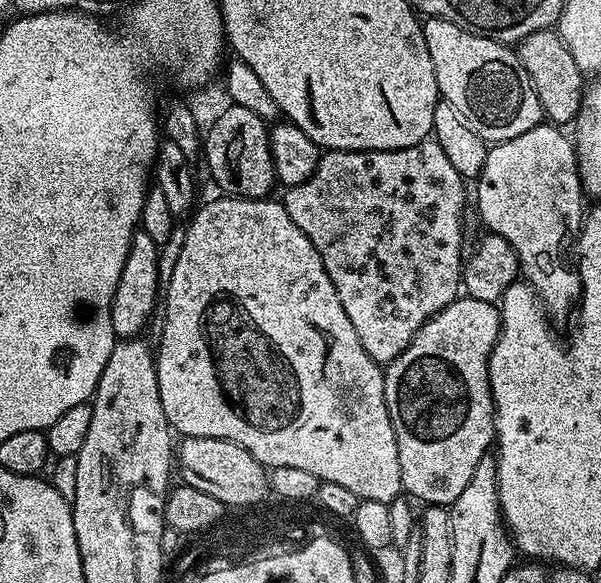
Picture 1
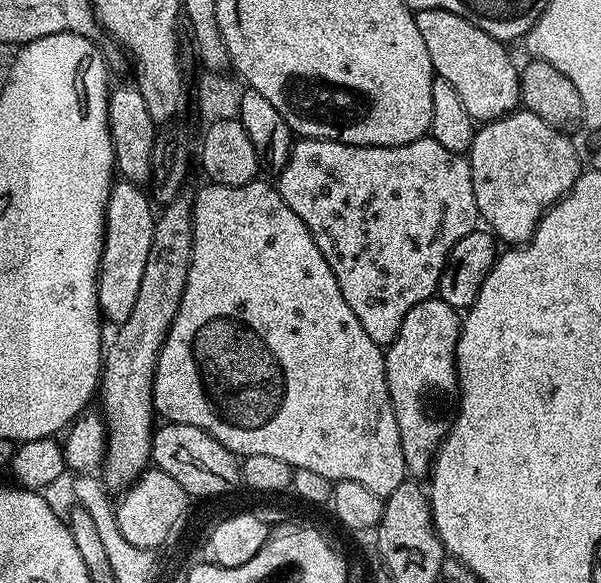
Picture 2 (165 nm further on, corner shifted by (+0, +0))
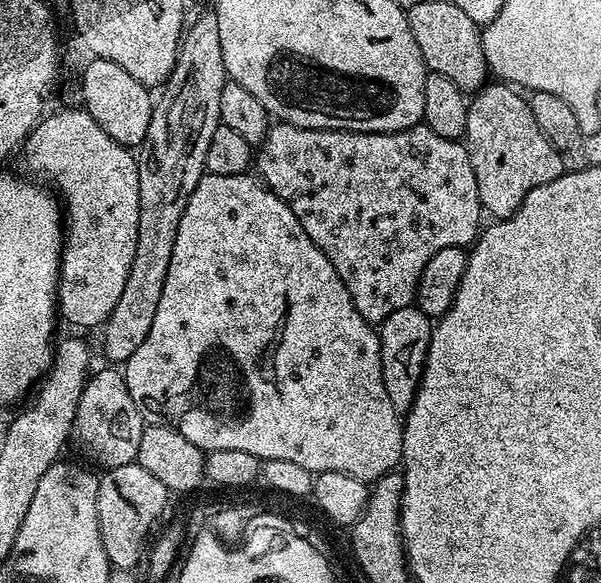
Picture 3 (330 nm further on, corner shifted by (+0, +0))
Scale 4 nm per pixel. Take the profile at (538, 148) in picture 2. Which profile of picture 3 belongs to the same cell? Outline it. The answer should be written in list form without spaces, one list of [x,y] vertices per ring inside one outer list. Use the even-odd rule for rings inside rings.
[[[489,82],[471,97],[466,114],[463,143],[478,178],[480,207],[492,218],[512,216],[522,206],[526,194],[554,178],[564,175],[565,157],[542,134],[528,100],[515,87],[504,82]]]

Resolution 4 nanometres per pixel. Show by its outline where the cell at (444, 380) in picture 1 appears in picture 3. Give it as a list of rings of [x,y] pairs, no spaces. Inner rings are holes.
[[[415,306],[394,310],[394,314],[390,314],[390,318],[386,318],[384,323],[379,325],[382,378],[386,382],[386,395],[389,396],[396,412],[407,414],[414,402],[424,373],[433,327],[433,321]]]

